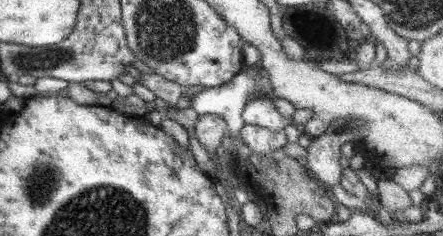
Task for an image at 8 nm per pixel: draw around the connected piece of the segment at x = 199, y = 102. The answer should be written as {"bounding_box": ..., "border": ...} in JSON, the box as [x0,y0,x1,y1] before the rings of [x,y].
{"bounding_box":[191,66,259,138],"border":[[[257,66],[250,72],[239,72],[233,78],[215,88],[204,88],[191,97],[191,108],[200,115],[216,114],[227,123],[230,137],[238,138],[245,122],[241,113],[248,103],[250,92],[256,85],[254,74],[259,73]]]}

